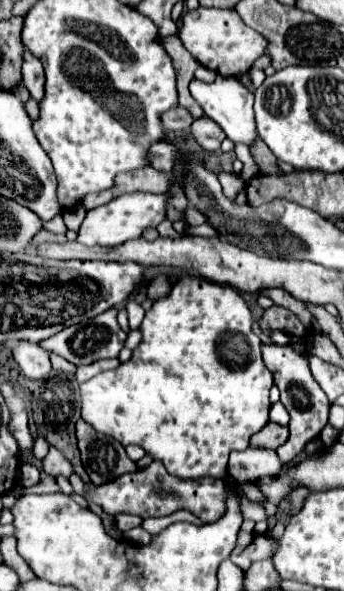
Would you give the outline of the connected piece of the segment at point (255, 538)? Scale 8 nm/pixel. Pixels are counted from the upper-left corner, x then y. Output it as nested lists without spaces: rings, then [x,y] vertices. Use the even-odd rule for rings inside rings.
[[[239,531],[237,537],[237,545],[231,553],[231,561],[239,567],[239,569],[249,569],[251,563],[255,561],[263,561],[273,557],[277,551],[277,541],[269,535],[259,535],[259,533],[245,533]]]

